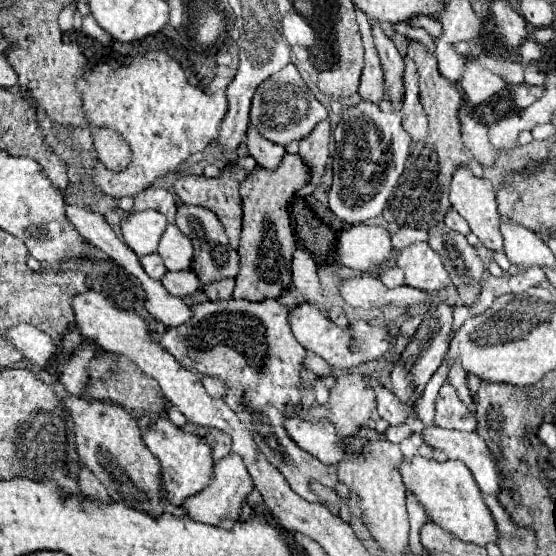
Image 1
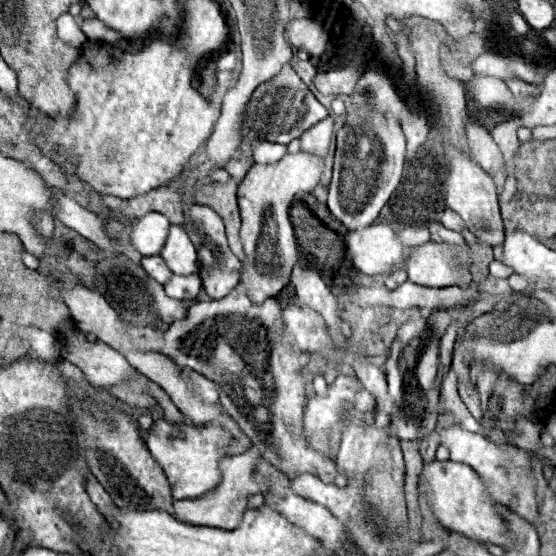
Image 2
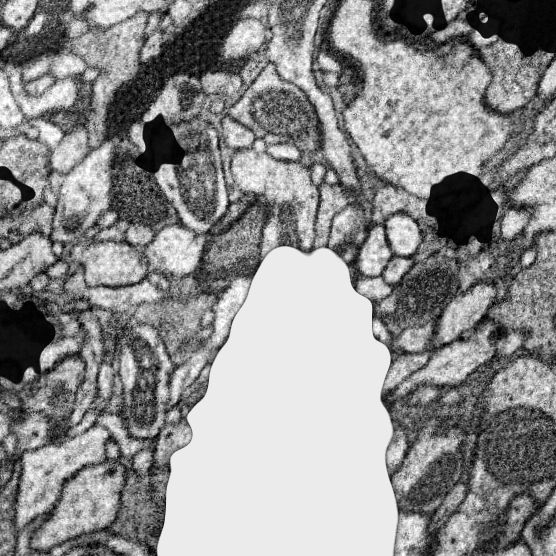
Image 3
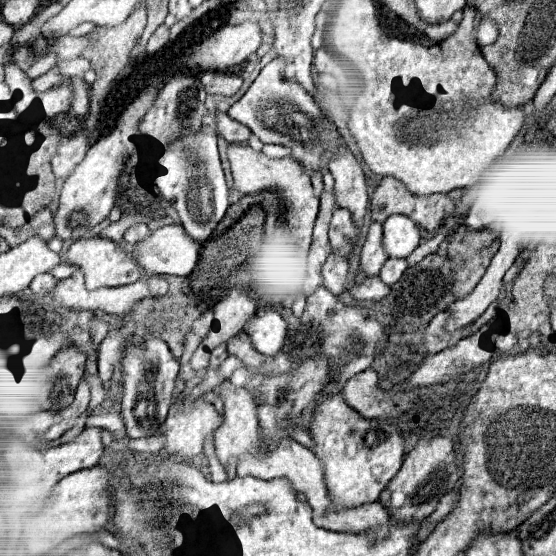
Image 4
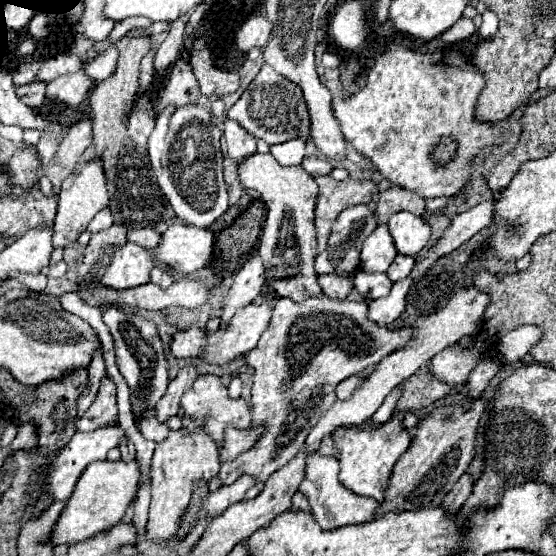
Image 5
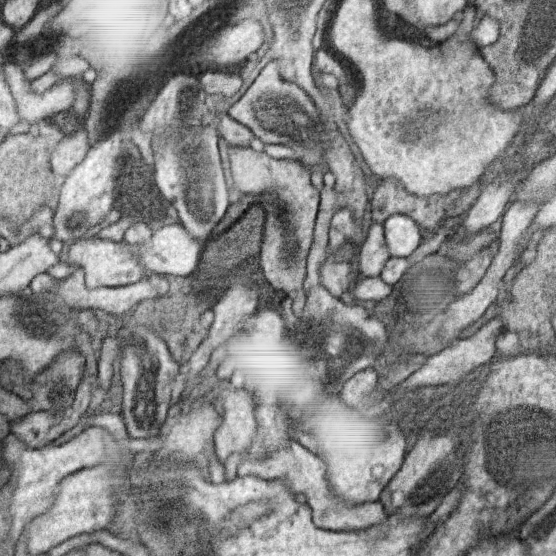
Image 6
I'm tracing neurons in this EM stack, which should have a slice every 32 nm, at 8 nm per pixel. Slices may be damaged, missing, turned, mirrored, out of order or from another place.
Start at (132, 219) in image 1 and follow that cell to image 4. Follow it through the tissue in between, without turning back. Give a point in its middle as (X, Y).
(400, 236)

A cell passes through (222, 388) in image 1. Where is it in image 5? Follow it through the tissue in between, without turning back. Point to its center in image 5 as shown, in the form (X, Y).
(347, 388)

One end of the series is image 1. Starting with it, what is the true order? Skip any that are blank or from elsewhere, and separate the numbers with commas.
1, 5, 2, 3, 6, 4

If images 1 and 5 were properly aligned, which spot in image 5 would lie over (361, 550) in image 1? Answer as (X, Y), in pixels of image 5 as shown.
(194, 550)

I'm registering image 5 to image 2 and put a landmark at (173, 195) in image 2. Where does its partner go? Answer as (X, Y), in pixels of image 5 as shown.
(382, 195)

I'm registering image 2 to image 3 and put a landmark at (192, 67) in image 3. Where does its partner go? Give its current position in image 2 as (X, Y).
(363, 67)

